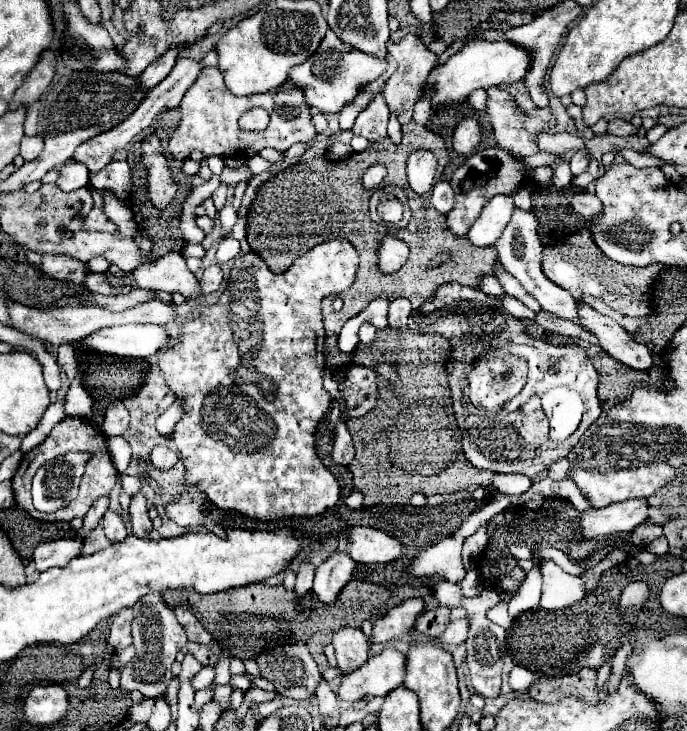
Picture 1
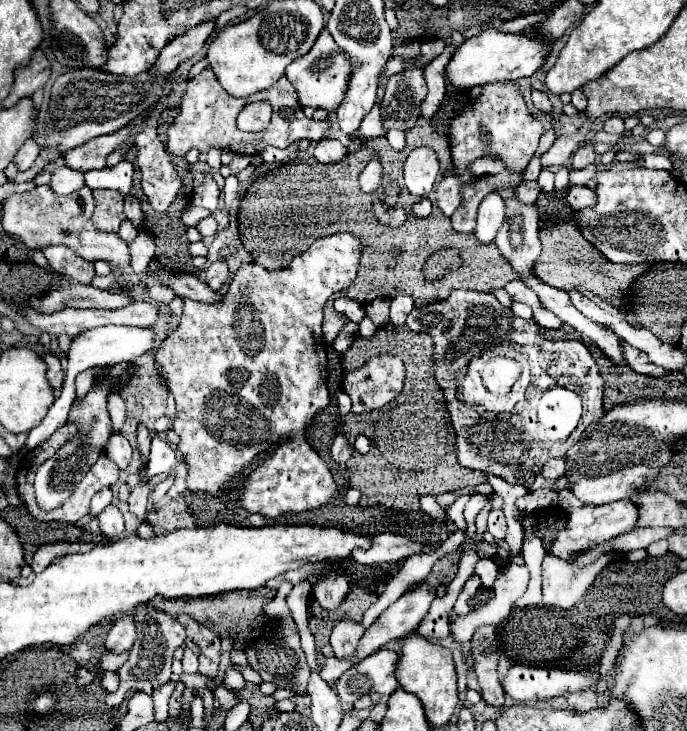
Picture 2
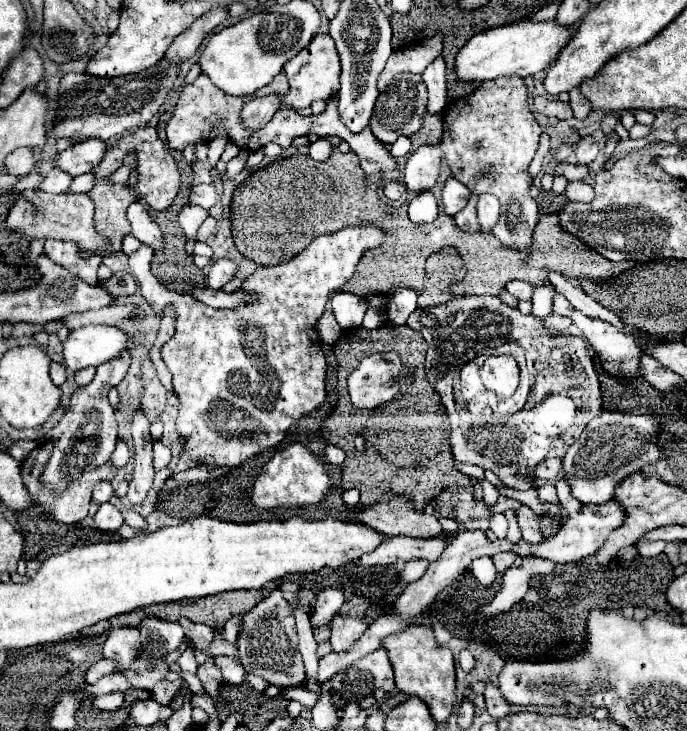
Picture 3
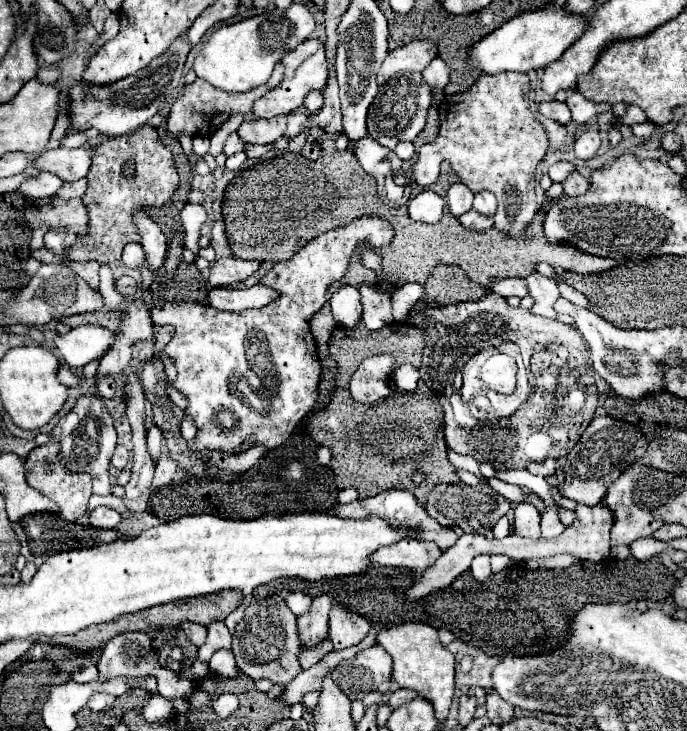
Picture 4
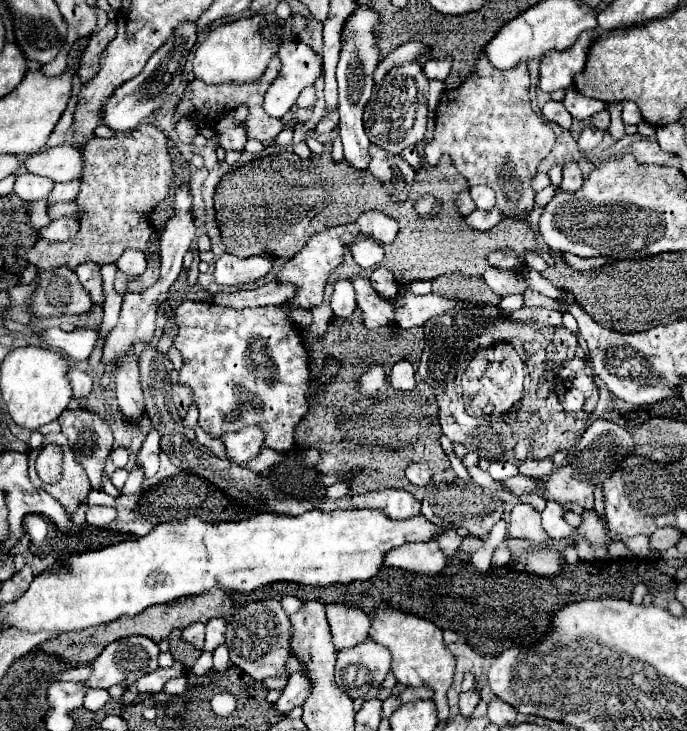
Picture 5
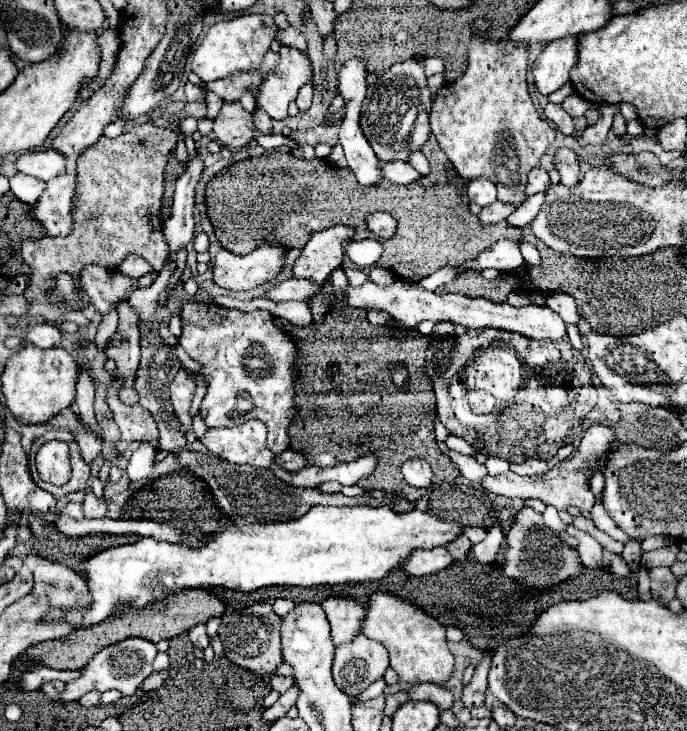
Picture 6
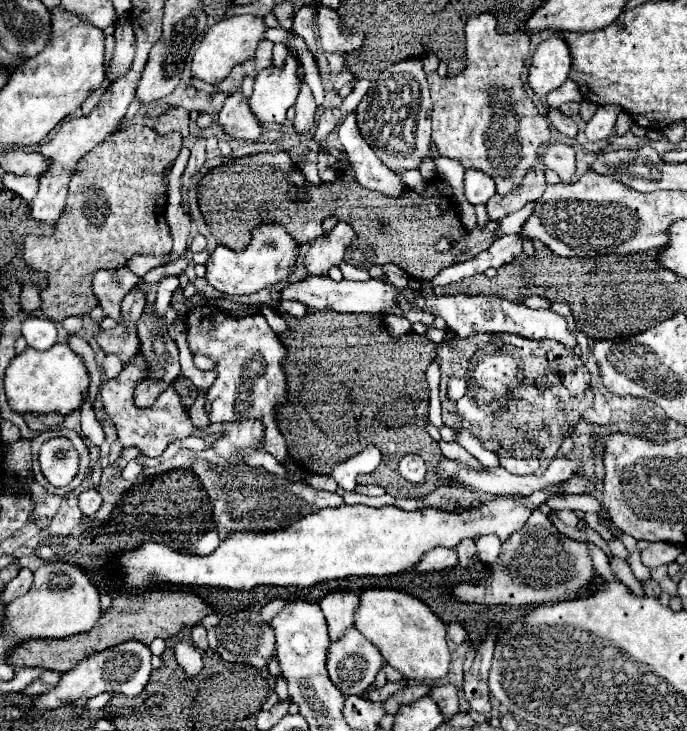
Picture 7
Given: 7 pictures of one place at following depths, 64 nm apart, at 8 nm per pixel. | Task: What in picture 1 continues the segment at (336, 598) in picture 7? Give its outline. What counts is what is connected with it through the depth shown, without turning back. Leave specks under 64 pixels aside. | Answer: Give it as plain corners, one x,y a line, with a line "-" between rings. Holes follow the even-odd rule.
360,628
338,630
332,638
332,646
336,648
336,660
342,674
354,672
370,658
370,644

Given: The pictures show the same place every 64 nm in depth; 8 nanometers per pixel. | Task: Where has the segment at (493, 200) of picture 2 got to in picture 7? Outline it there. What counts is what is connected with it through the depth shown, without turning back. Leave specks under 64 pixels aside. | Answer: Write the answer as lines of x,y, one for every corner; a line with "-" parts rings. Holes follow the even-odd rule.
466,170
464,174
464,190
470,204
486,204
494,194
494,180
478,170

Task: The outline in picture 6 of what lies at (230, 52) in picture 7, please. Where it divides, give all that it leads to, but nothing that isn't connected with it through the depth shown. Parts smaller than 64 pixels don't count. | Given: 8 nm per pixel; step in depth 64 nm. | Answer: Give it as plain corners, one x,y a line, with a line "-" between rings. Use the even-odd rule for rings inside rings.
254,14
254,16
240,16
240,18
232,18
232,20
222,20
206,32
202,44
194,52
192,72
202,82
208,84
208,82
214,82
220,78
228,78
234,72
256,70
256,68
260,68
264,54
276,42
276,32
278,32
278,28
274,24
274,16
268,16
268,14

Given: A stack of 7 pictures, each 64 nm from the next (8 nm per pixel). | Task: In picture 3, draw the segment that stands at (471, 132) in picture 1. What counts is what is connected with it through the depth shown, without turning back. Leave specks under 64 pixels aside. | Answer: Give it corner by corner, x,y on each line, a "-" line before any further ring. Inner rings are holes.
504,76
482,82
476,92
460,98
450,106
444,120
444,140
440,146
422,145
414,150
404,168
404,184
408,192
422,194
436,185
441,159
450,162
456,180
466,184
472,192
490,192
500,198
502,214
494,228
494,236
508,248
526,252
532,246
532,232
538,222
538,204
530,198
528,188
532,178
528,164
536,154
542,126
528,108
526,84
520,76
-
494,164
494,176
478,176
478,168
-
554,294
554,302
552,302
552,310
560,316
566,316
572,320
572,324
586,336
586,340
590,342
590,346
596,350
596,354
600,356
600,364
606,372
610,372
612,376
628,376
628,378
634,378
638,376
638,360
640,360
640,348
636,346
634,338
628,336
626,332
620,332
616,328
612,328
610,324
602,322
602,320
594,320
594,318
588,318
584,316
582,312
578,312
576,308
572,308
572,304
562,296
562,294

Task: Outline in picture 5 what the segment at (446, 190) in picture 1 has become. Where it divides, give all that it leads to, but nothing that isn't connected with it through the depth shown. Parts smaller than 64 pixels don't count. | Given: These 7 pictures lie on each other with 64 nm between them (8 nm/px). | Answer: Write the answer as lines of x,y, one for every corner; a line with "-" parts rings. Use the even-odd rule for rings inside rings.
462,190
462,192
458,194
458,198
456,198
456,208
458,208
458,212
460,212
462,216
470,214
470,212
476,208
474,202
472,202
472,198
470,198
470,192
468,192
468,190

